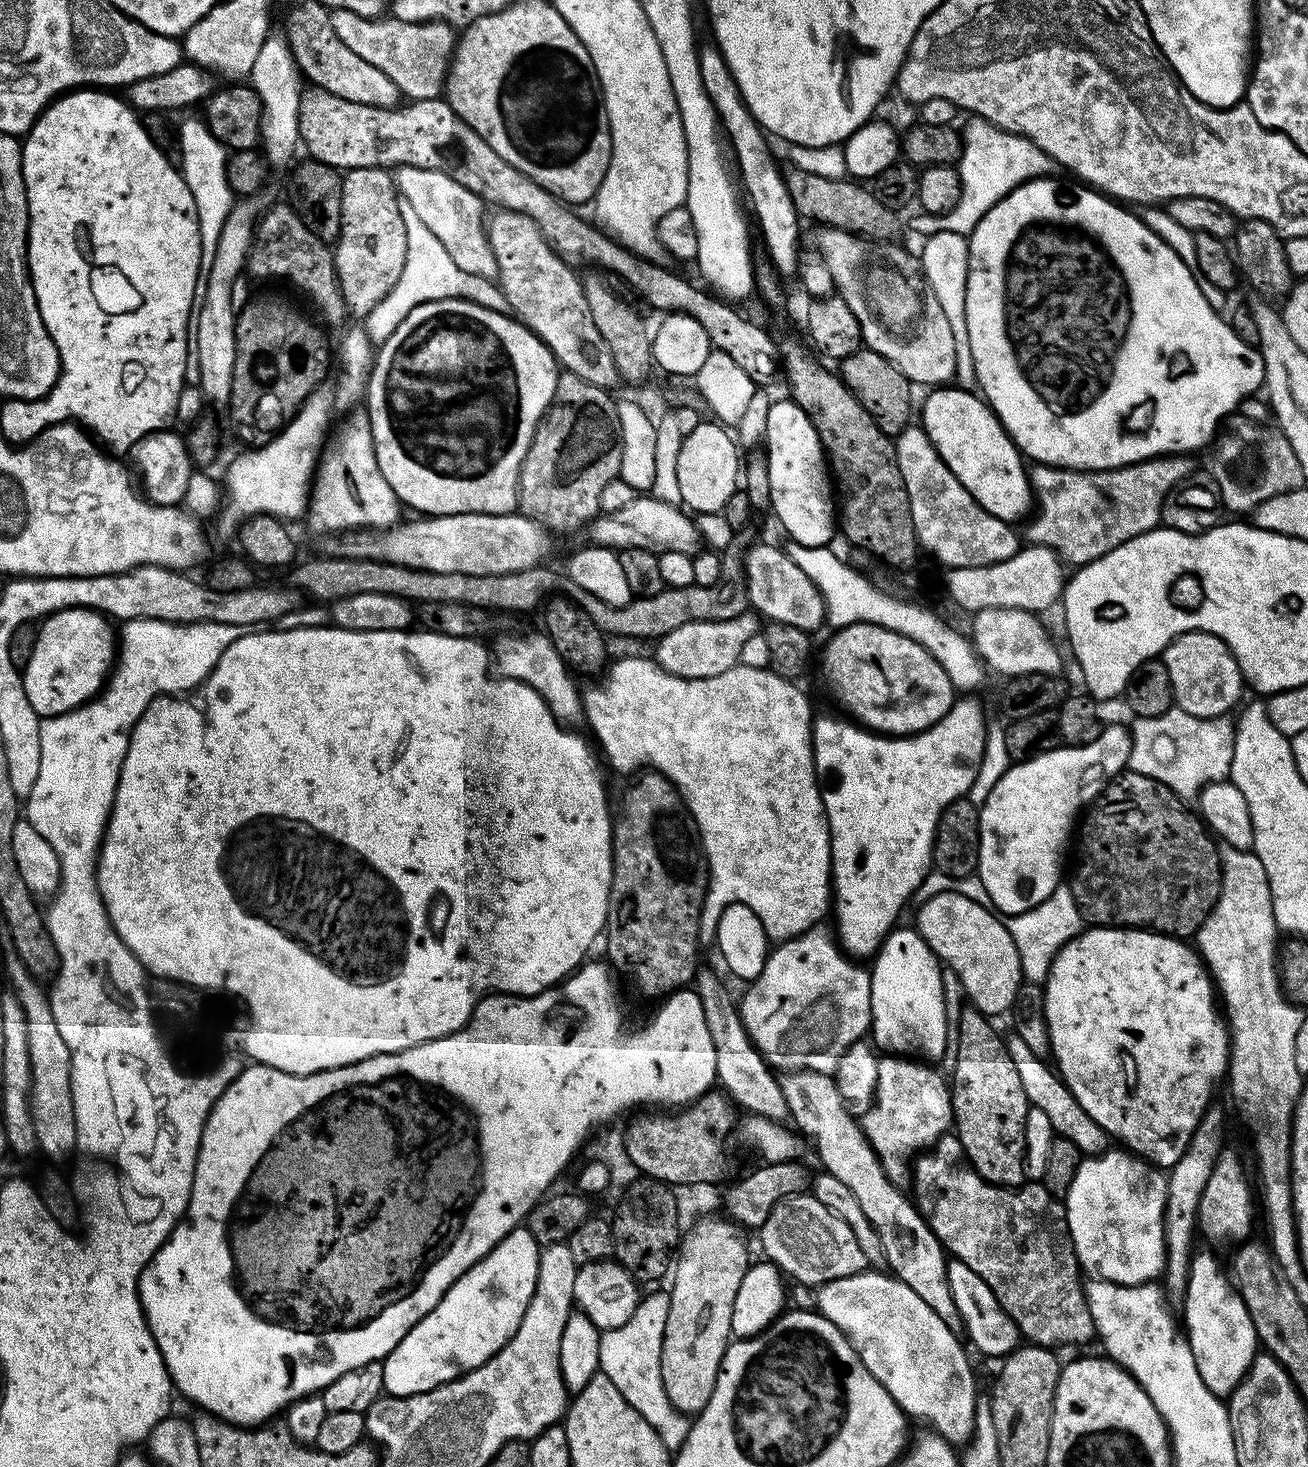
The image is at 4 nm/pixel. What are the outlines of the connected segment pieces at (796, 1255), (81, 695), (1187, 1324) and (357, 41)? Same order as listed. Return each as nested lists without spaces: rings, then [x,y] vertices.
[[[812,1194],[787,1196],[779,1204],[774,1205],[769,1217],[759,1227],[758,1235],[760,1235],[760,1244],[768,1255],[765,1257],[775,1264],[785,1277],[793,1276],[800,1284],[819,1286],[831,1280],[846,1278],[850,1274],[858,1274],[866,1268],[862,1246],[858,1246],[858,1238],[854,1238],[854,1230],[850,1230],[850,1226],[846,1226],[846,1222],[842,1222],[838,1214],[822,1206],[822,1202],[818,1202]]]
[[[65,608],[63,612],[53,612],[40,626],[22,675],[30,706],[34,706],[41,718],[47,718],[73,712],[105,687],[118,656],[118,636],[114,628],[112,632],[113,625],[90,608]]]
[[[1197,1251],[1190,1266],[1188,1290],[1182,1297],[1182,1328],[1194,1354],[1198,1374],[1209,1390],[1221,1398],[1231,1396],[1252,1365],[1252,1359],[1258,1355],[1254,1322],[1246,1310],[1246,1302],[1236,1291],[1229,1273],[1225,1269],[1224,1272],[1210,1253]]]
[[[336,9],[330,18],[338,38],[363,61],[382,70],[409,101],[435,100],[443,93],[456,45],[455,29],[445,21],[406,23],[393,16],[372,20]]]

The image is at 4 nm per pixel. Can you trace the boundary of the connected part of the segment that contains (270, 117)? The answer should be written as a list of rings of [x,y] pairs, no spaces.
[[[275,36],[266,38],[248,77],[250,86],[258,94],[261,104],[260,138],[262,152],[269,165],[286,163],[301,143],[298,118],[304,84],[287,41],[281,37],[278,38]]]

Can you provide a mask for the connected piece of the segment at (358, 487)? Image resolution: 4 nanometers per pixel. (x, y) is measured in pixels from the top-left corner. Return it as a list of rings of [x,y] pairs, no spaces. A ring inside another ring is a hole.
[[[348,416],[335,432],[336,429],[320,453],[306,520],[312,523],[314,531],[327,534],[393,527],[401,519],[402,505],[390,482],[382,478],[382,470],[378,470],[370,422],[355,423],[352,416]]]

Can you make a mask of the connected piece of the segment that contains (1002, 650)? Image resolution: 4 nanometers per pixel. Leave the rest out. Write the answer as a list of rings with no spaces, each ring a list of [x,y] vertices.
[[[991,608],[971,617],[970,639],[976,655],[989,669],[1001,672],[1004,678],[1014,676],[1060,676],[1061,649],[1056,649],[1053,637],[1040,624],[1037,613],[1017,608]]]

